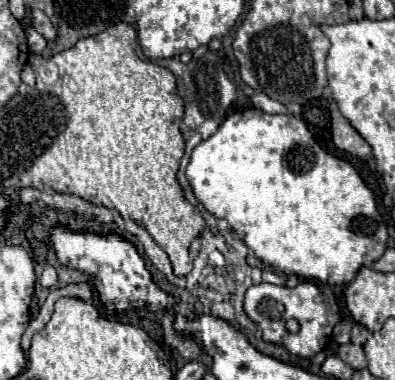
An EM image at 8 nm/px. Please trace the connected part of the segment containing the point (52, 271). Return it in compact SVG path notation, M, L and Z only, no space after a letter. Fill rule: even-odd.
M46 265L40 277L40 284L44 288L51 288L58 282L58 275L56 269L51 265Z

